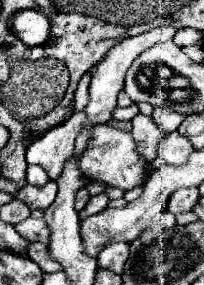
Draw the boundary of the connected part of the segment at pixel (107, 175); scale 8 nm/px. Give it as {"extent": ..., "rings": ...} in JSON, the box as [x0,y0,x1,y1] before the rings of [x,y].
{"extent":[78,124,146,192],"rings":[[[98,124],[98,128],[90,132],[90,148],[86,148],[82,160],[78,160],[78,166],[86,180],[118,186],[124,192],[132,190],[134,186],[140,186],[144,182],[144,172],[146,172],[146,160],[138,156],[132,136],[124,130],[116,130],[106,124]]]}

